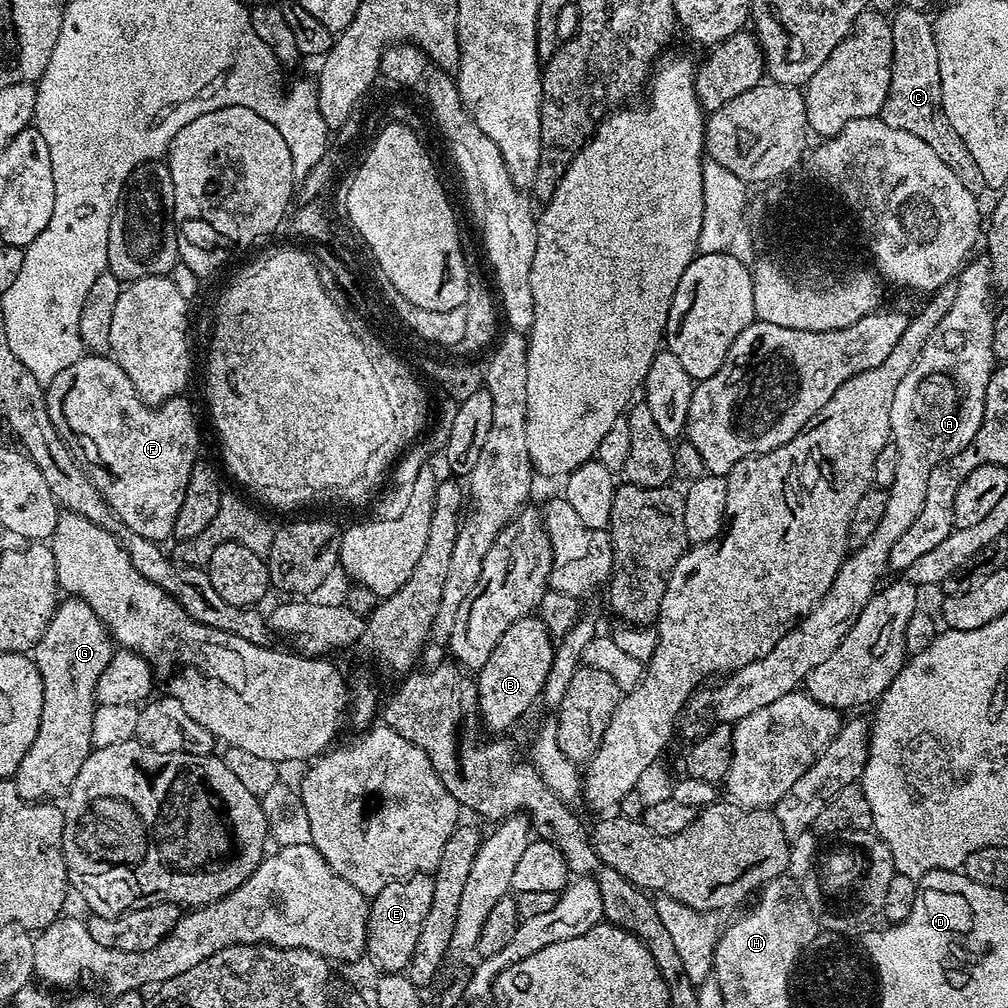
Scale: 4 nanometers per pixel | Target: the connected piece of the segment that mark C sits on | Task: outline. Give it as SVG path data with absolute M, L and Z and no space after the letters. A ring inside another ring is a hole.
M901 6L891 13L892 37L894 38L894 54L892 55L892 78L890 94L884 103L882 118L890 126L898 130L906 130L914 134L914 138L922 138L954 174L976 197L983 197L986 185L982 178L982 170L978 170L978 162L966 150L966 142L958 138L958 130L950 126L950 118L946 118L946 110L942 106L942 74L938 70L938 46L933 17L927 16L920 8Z

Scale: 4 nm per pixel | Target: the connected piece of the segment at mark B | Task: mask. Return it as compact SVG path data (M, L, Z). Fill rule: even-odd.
M539 615L523 616L518 622L514 622L514 626L510 626L510 630L506 630L506 634L502 634L502 638L498 642L498 646L494 650L494 654L490 654L490 658L486 662L484 668L479 669L478 683L480 685L480 698L482 701L482 720L486 725L487 731L492 734L504 734L516 724L519 716L524 716L532 708L535 700L541 699L544 684L547 682L547 676L551 672L551 666L556 657L557 649L554 647L553 633L547 624L540 619Z

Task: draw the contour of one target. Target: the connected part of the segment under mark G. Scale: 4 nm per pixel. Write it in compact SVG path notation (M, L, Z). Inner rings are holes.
M64 598L57 603L56 612L34 649L34 659L42 678L42 718L38 722L38 734L34 734L34 742L30 742L30 750L26 750L26 758L22 758L14 777L16 789L23 800L52 802L63 797L74 782L78 770L82 770L82 762L86 762L93 750L90 728L94 726L94 710L97 706L96 683L102 670L110 666L113 651L112 635L84 600Z

